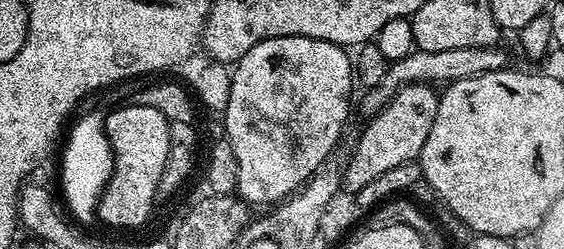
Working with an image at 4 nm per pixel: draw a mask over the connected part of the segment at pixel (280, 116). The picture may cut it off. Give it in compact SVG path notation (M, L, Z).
M279 36L255 44L255 48L248 50L232 67L230 100L228 100L223 113L223 119L225 119L224 137L231 144L231 152L235 152L235 160L239 168L236 193L241 201L250 204L256 204L256 202L280 203L294 192L300 190L318 170L322 169L330 161L329 153L336 148L337 141L340 140L341 133L345 130L345 121L349 118L349 97L353 94L353 86L355 87L355 66L350 55L348 58L345 54L348 53L342 47L331 44L327 40L315 40L307 36Z

